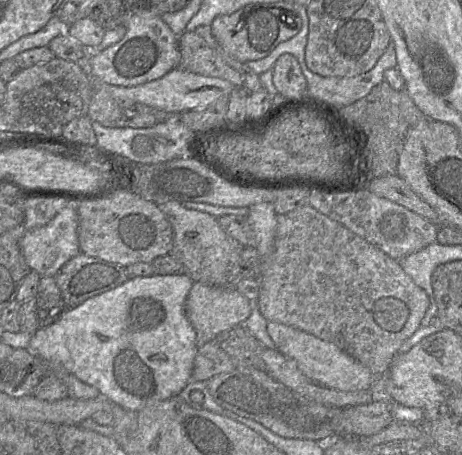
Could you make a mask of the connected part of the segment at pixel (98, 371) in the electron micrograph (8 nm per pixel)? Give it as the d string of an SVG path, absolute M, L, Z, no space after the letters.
M187 274L182 275L153 275L150 277L134 277L128 279L122 285L87 299L82 304L67 308L60 317L48 326L41 326L31 335L28 349L44 362L60 363L66 370L74 374L86 384L94 386L100 392L101 397L113 401L125 409L140 411L148 405L167 400L179 393L192 380L193 364L198 352L197 334L185 314L185 301L192 288L193 281Z

